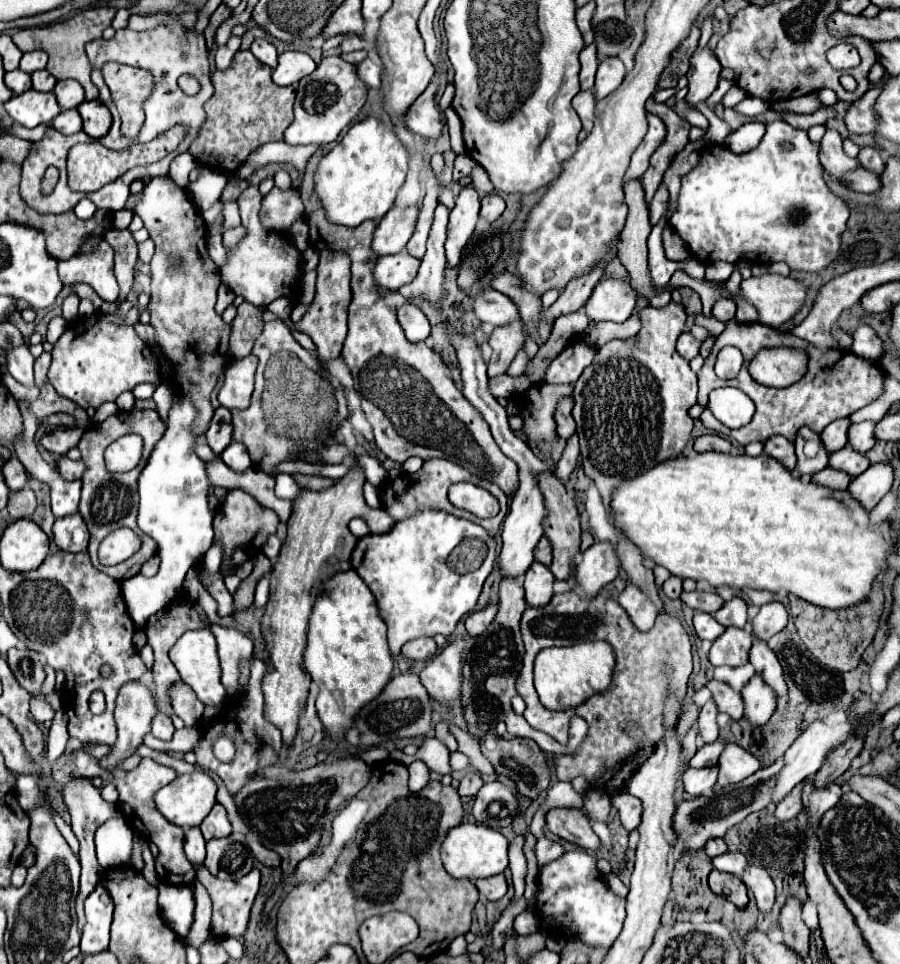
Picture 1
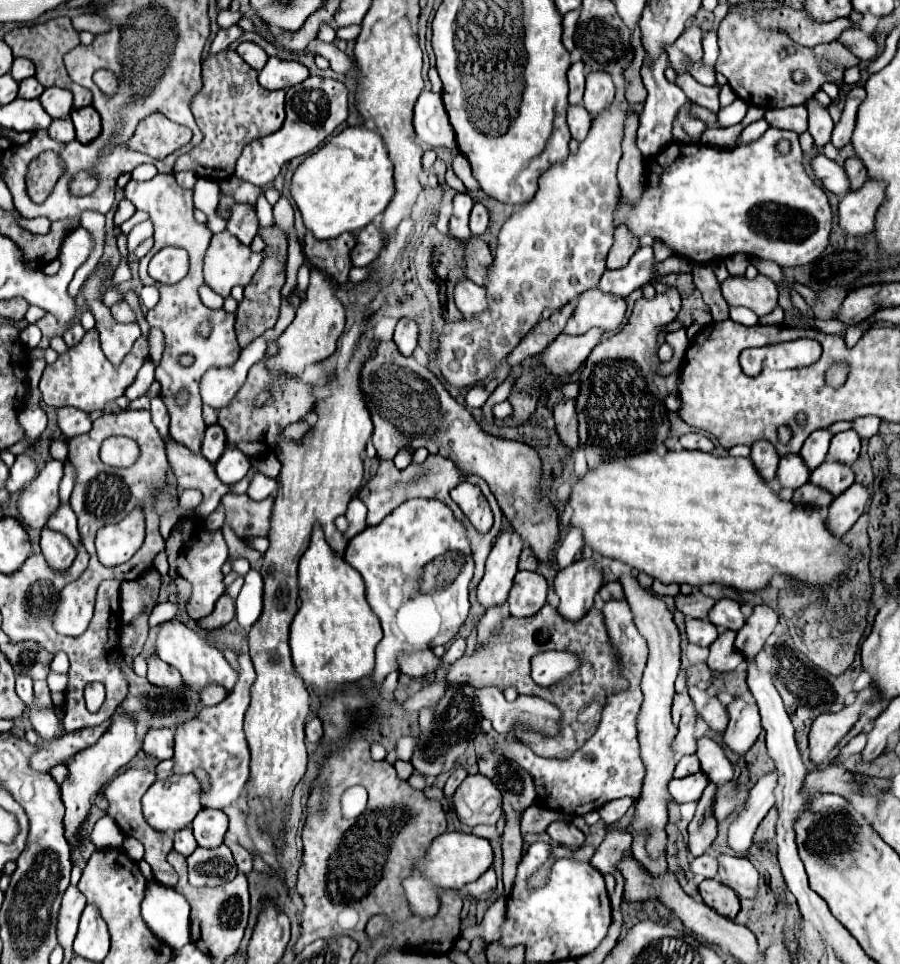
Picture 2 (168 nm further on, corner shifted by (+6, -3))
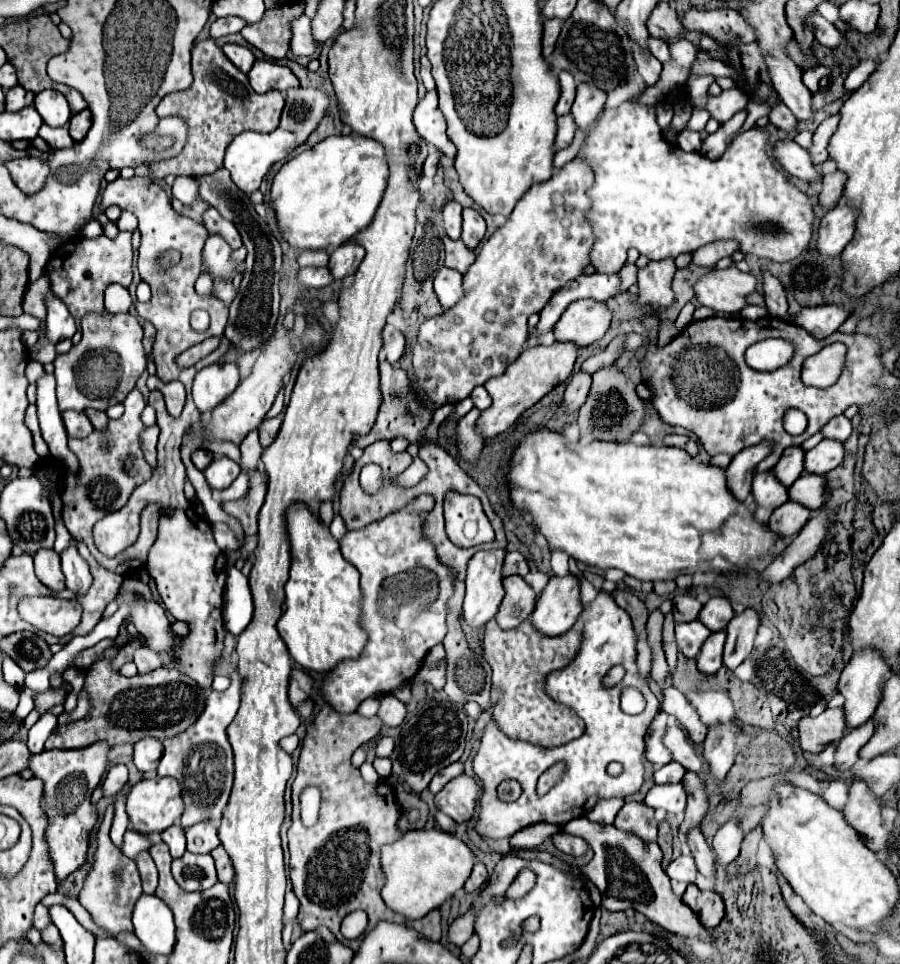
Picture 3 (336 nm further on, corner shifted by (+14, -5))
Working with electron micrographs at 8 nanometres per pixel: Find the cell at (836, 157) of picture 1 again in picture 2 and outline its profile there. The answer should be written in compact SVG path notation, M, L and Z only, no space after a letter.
M809 97L809 101L805 103L805 107L807 107L807 111L809 111L809 133L813 135L813 139L815 139L815 147L817 147L817 149L819 149L819 153L821 153L823 145L825 145L825 143L829 143L829 139L831 139L831 131L833 131L831 115L829 115L827 107L823 107L821 103L817 103L813 97Z

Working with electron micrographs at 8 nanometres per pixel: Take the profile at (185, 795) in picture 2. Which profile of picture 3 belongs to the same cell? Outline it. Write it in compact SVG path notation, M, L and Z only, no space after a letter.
M153 777L153 779L143 779L139 783L135 783L127 795L127 815L129 821L133 823L133 827L143 833L161 833L167 827L175 825L181 815L183 815L185 803L181 799L181 787L177 783L177 779L173 777Z

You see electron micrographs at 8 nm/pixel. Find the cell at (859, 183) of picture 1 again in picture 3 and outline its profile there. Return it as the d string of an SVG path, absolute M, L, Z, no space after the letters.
M779 141L775 145L775 157L783 165L783 169L803 181L821 181L821 173L811 161L811 155L807 149L799 147L795 141Z

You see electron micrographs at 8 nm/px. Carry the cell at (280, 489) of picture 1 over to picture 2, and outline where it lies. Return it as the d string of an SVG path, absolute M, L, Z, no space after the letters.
M255 473L251 477L251 481L249 481L247 495L251 499L255 499L255 501L261 501L261 499L265 499L269 495L275 495L275 491L277 491L277 481L275 479L269 479L269 477L261 475L261 473Z

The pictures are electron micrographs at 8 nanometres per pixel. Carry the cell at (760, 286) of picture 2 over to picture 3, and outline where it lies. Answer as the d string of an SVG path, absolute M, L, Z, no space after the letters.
M735 265L727 269L711 269L695 285L695 295L701 305L729 315L747 307L747 297L755 293L757 279L751 273L739 273Z

